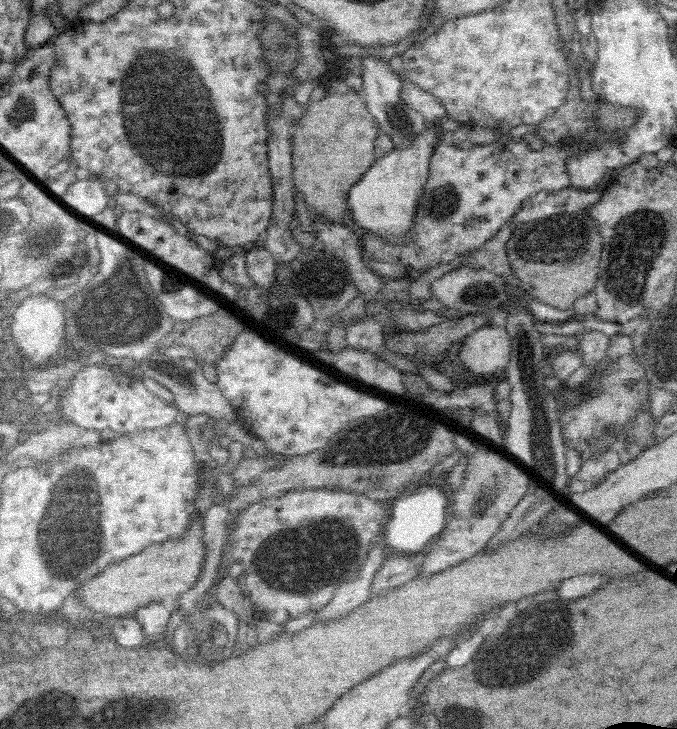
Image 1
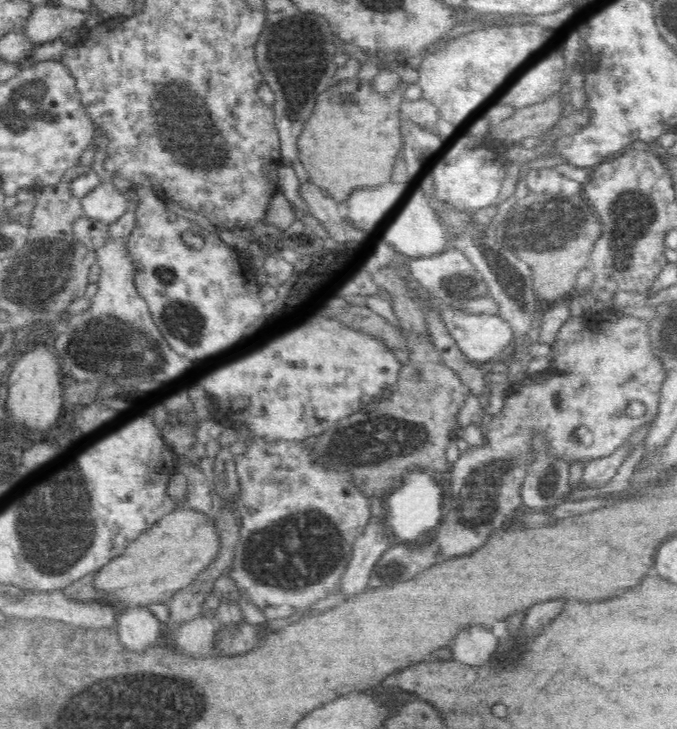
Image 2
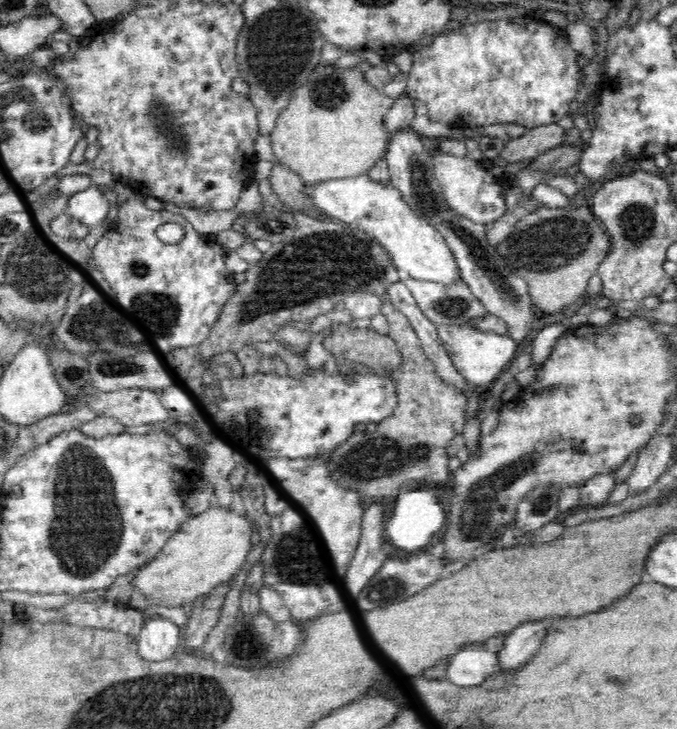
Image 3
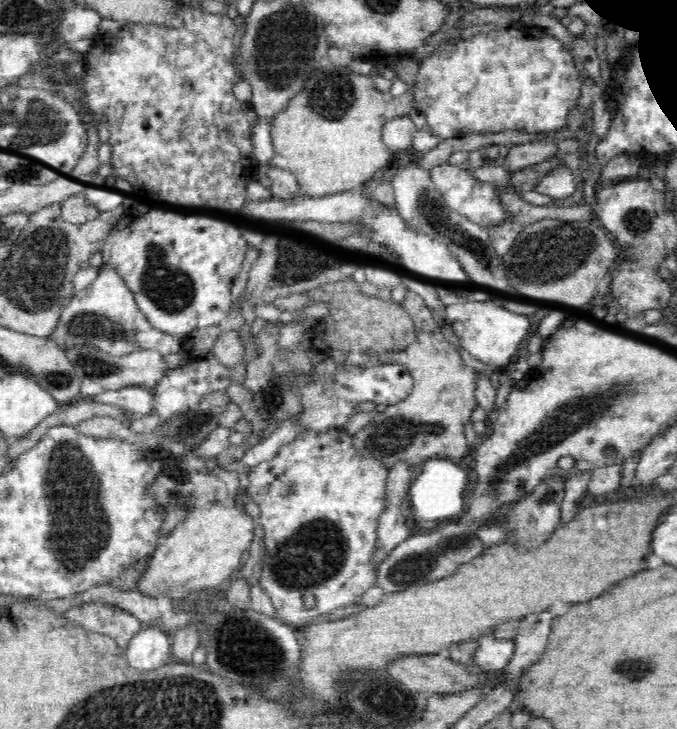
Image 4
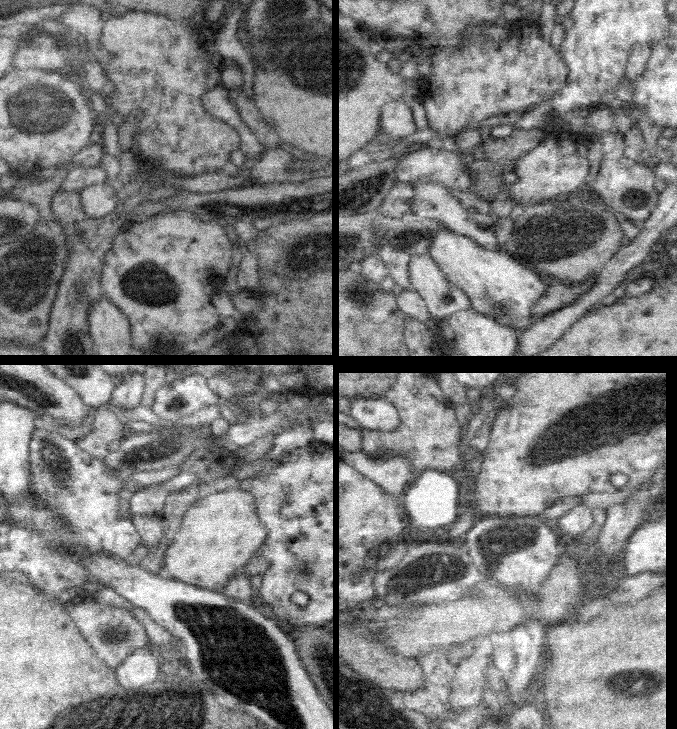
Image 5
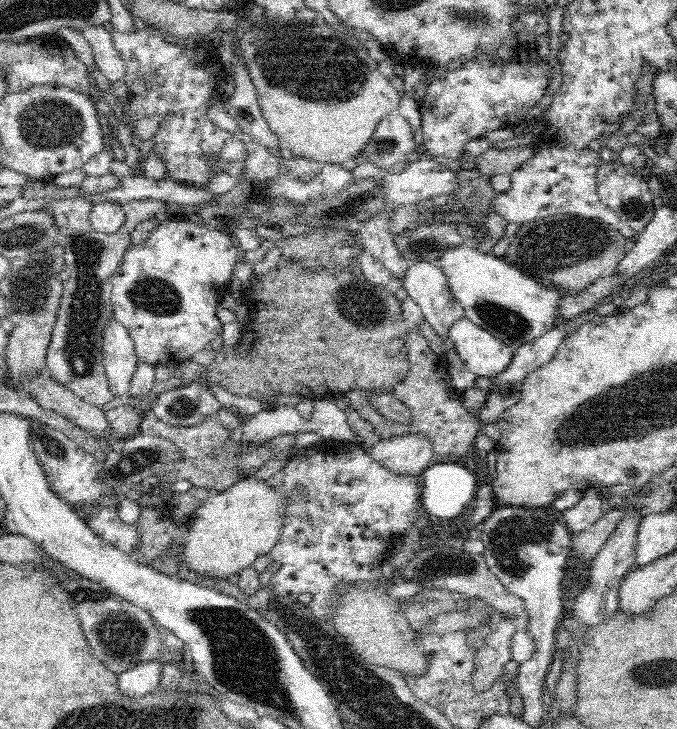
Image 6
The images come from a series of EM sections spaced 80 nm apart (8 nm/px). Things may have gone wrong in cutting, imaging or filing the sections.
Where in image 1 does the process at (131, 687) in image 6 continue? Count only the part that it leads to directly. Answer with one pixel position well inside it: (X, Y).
(155, 619)

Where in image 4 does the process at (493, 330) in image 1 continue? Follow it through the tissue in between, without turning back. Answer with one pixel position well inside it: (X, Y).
(491, 333)

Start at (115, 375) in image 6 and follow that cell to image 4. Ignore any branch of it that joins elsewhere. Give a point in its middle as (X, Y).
(102, 314)

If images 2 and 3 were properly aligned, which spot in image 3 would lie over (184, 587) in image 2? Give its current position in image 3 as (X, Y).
(206, 590)

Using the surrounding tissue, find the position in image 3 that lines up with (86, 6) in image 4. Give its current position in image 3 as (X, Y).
(80, 3)

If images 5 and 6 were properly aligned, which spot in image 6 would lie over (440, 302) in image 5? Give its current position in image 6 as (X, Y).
(440, 311)

